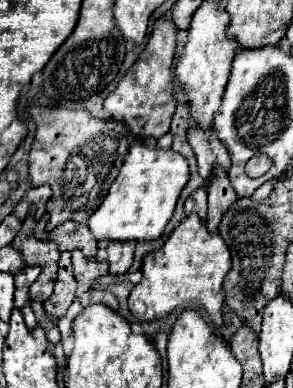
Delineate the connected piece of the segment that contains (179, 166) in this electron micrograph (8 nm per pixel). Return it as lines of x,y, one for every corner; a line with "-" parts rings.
137,141
129,147
125,163
113,181
105,201
97,213
89,217
89,231
97,241
155,241
161,237
165,225
173,217
175,203
189,181
189,165
183,155
175,151
163,151

